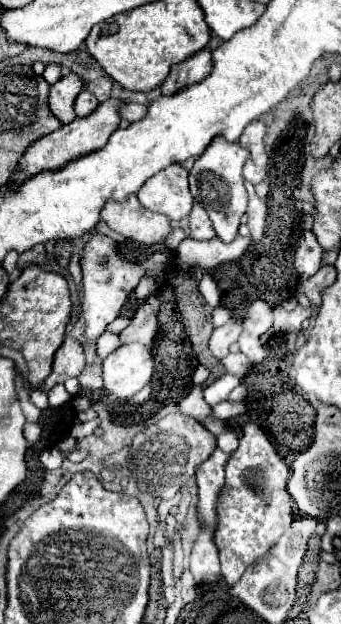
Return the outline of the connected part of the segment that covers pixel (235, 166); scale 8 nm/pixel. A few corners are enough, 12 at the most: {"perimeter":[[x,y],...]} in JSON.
{"perimeter":[[219,136],[189,172],[189,190],[223,242],[247,208],[249,152]]}

